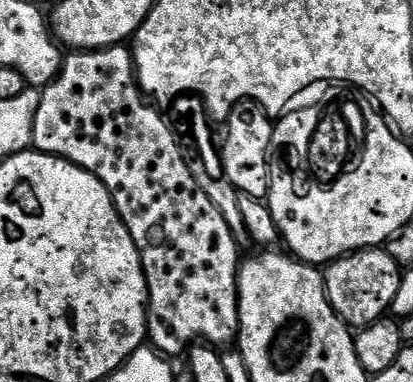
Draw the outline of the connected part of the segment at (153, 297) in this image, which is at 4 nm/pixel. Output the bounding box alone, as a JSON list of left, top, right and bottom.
[33,44,240,359]

